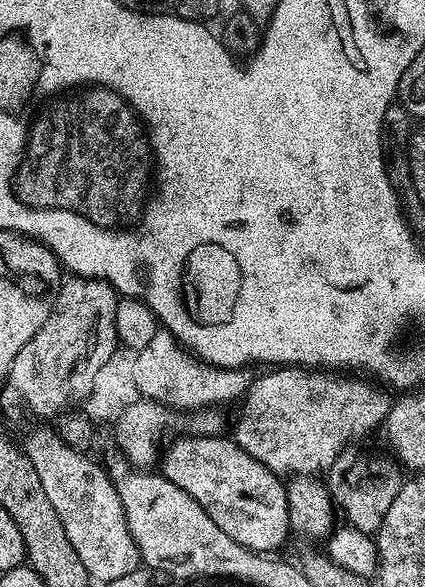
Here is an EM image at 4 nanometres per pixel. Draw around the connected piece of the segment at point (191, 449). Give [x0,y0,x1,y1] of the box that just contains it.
[159,433,291,553]

